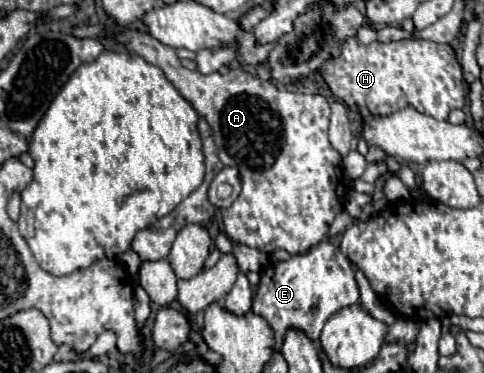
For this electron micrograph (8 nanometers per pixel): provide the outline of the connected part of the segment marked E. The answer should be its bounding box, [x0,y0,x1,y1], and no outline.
[253,241,359,351]

